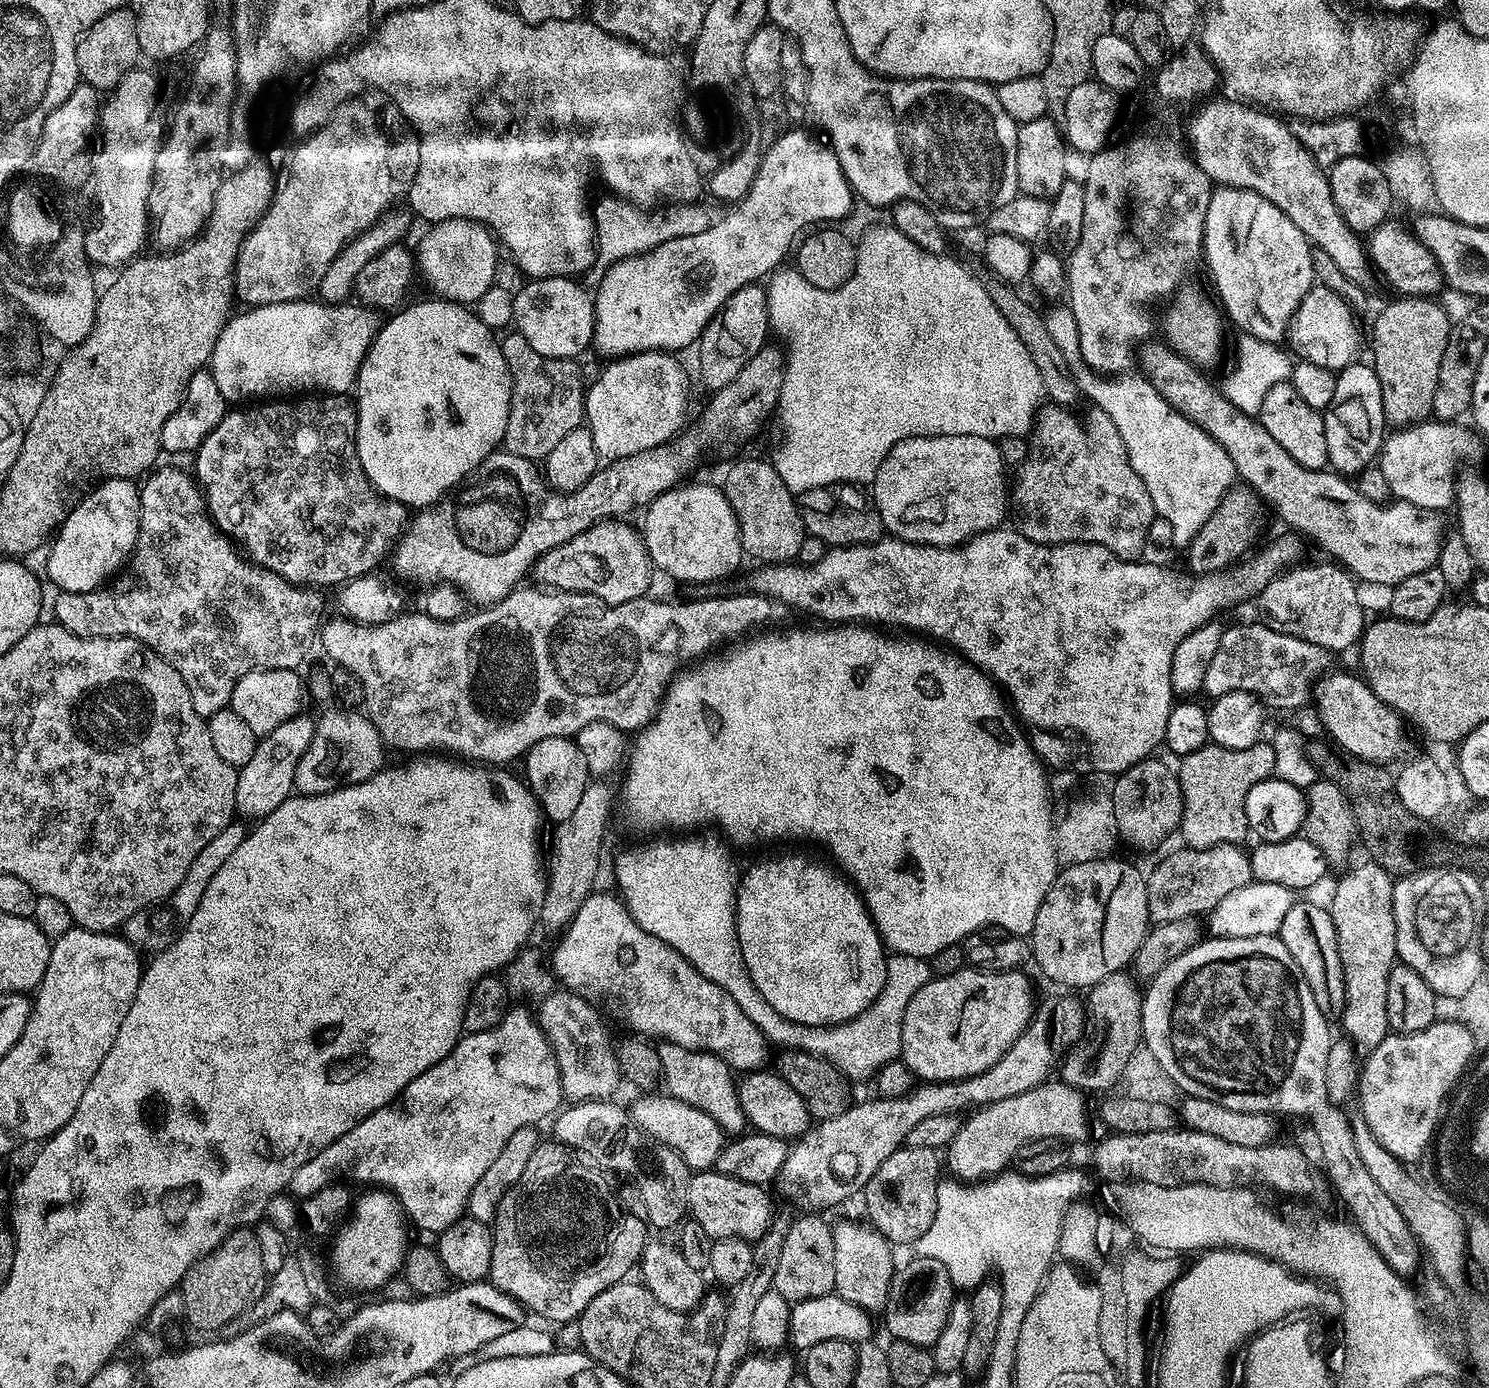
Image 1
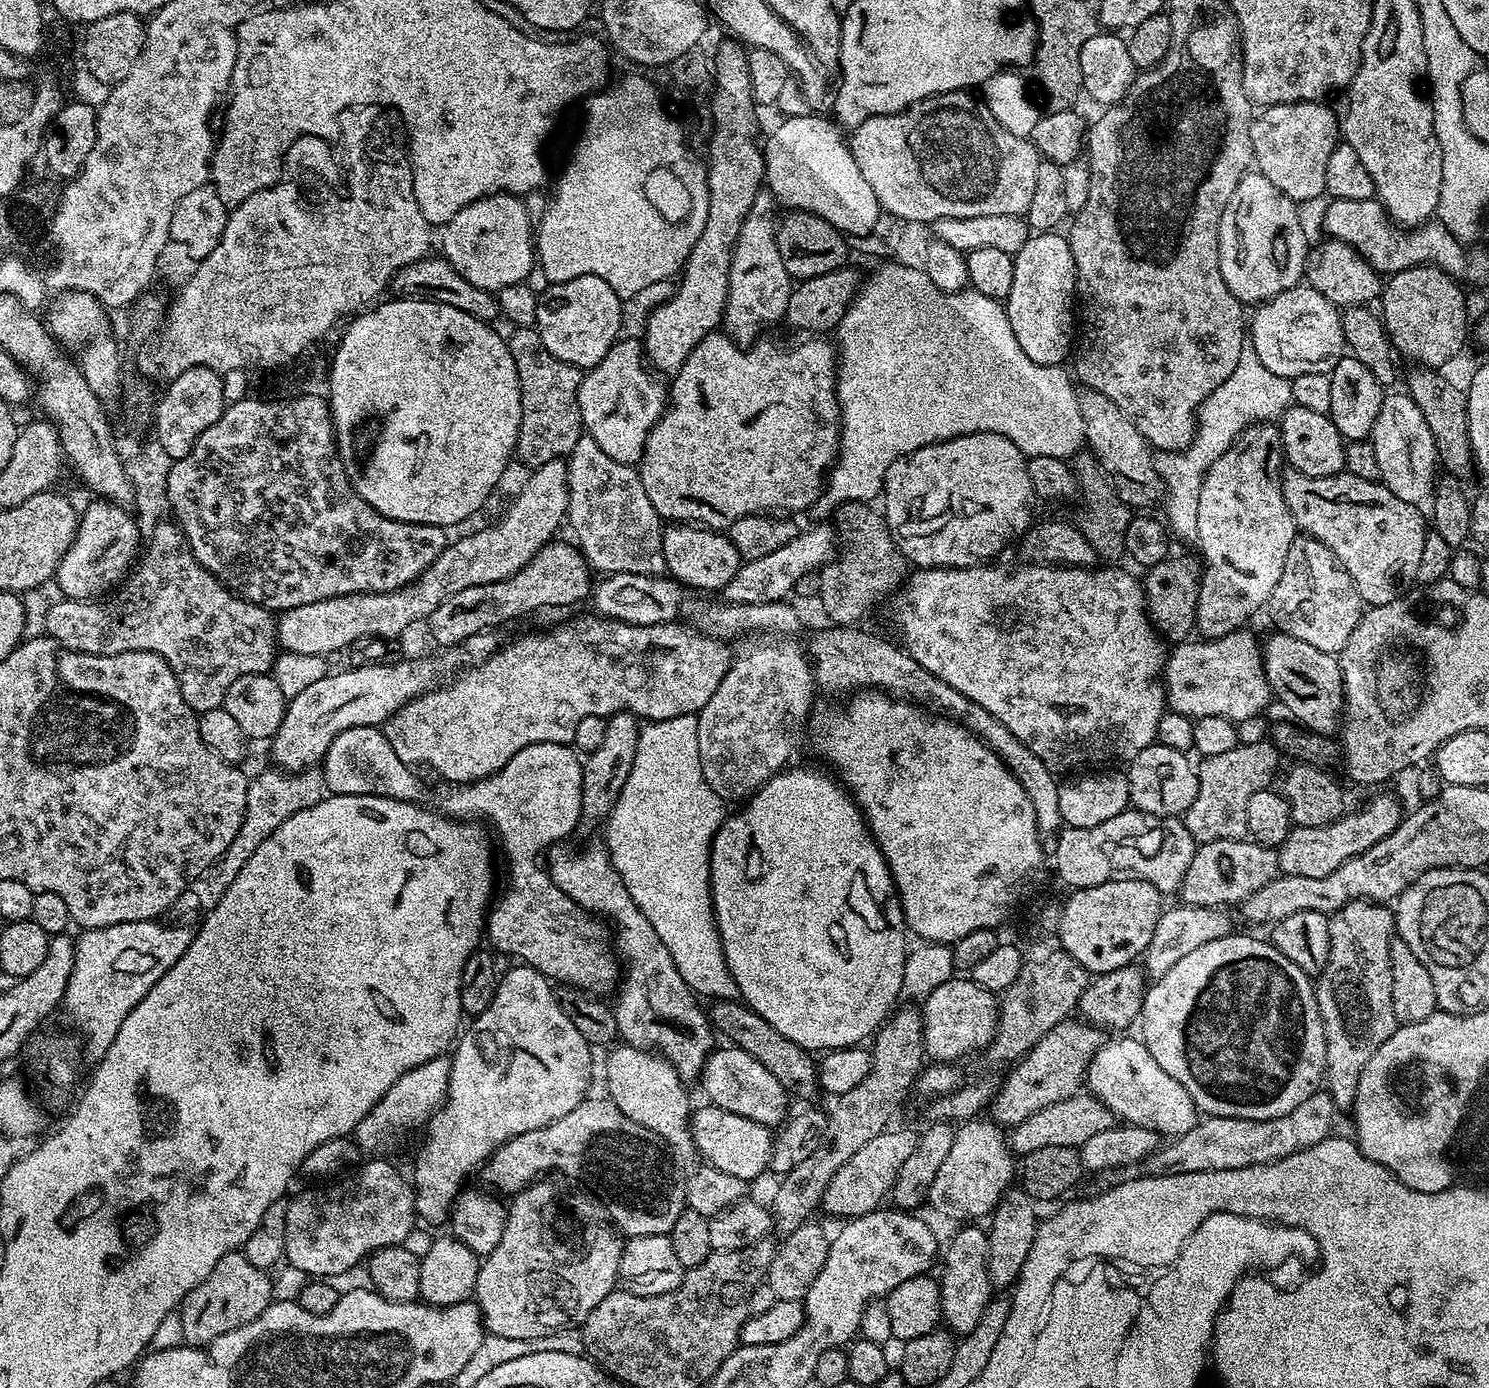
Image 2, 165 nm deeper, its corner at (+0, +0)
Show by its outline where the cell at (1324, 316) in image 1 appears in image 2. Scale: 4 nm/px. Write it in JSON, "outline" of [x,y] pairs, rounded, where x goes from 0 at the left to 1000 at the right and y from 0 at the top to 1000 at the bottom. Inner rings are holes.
{"outline":[[[877,203],[870,205],[866,209],[861,209],[861,212],[849,217],[842,225],[844,226],[839,228],[839,250],[845,255],[848,264],[850,264],[850,267],[854,267],[855,269],[868,274],[872,269],[880,269],[884,264],[895,264],[903,256],[901,223],[895,219],[893,215],[888,215],[888,212],[885,212],[885,209]]]}

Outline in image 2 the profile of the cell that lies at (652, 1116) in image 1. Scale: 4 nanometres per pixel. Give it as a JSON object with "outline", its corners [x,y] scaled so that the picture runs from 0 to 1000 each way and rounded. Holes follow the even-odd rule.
{"outline":[[[480,797],[472,798],[468,798],[463,805],[465,824],[468,831],[479,841],[500,852],[509,849],[513,844],[515,845],[518,838],[519,813],[512,808],[498,805],[490,800]]]}

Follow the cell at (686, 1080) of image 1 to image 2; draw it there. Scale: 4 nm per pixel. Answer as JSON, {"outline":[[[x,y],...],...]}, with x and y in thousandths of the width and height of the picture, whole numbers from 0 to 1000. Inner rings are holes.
{"outline":[[[398,605],[390,611],[386,611],[384,607],[372,608],[367,612],[367,625],[368,632],[373,635],[375,641],[377,641],[377,644],[382,646],[386,651],[391,653],[394,657],[402,659],[406,664],[410,664],[412,669],[412,685],[418,692],[418,708],[413,715],[414,718],[414,723],[412,723],[416,749],[426,755],[440,756],[447,764],[451,765],[457,778],[469,779],[473,772],[473,767],[476,759],[480,757],[480,751],[478,752],[480,741],[473,727],[473,729],[470,727],[471,721],[467,715],[461,710],[461,707],[458,707],[458,702],[455,702],[455,696],[453,696],[453,690],[450,690],[450,686],[447,684],[447,682],[445,682],[445,676],[442,676],[439,667],[437,667],[431,656],[428,656],[426,647],[423,647],[423,641],[420,641],[415,627],[412,627],[406,606]]]}

